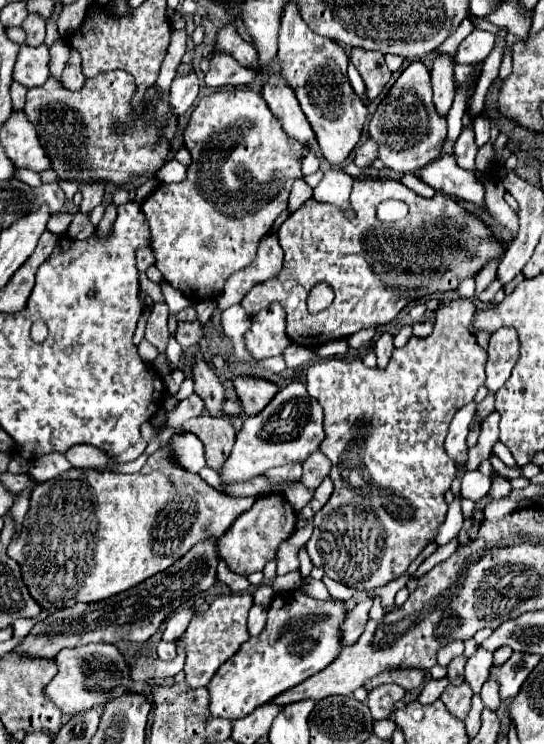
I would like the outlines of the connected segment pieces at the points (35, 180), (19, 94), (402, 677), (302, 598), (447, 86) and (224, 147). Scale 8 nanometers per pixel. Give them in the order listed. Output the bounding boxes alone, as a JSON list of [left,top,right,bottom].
[[16,169,42,187],[10,81,26,109],[364,669,424,691],[208,589,346,719],[432,53,454,115],[142,89,306,303]]

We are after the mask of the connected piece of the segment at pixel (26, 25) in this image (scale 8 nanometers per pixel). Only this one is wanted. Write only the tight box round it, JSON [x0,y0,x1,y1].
[22,13,46,47]

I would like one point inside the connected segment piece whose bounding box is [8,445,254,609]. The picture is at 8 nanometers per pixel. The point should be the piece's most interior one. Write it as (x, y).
(88, 534)

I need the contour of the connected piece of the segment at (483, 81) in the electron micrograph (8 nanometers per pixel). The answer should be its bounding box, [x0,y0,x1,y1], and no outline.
[472,27,508,111]

